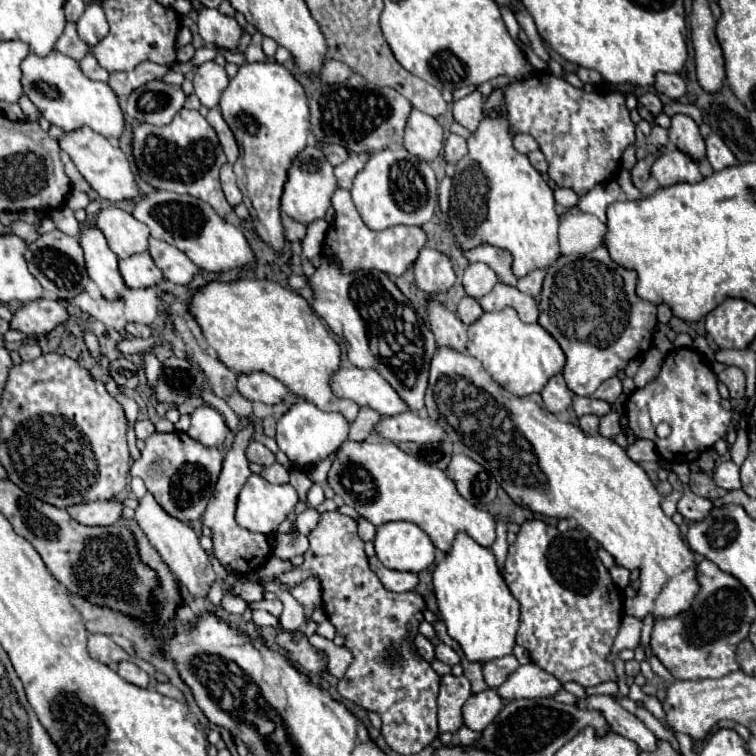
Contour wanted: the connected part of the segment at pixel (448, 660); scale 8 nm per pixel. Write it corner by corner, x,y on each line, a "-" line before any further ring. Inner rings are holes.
436,643
436,659
440,659
442,663
446,663
450,667
456,665
456,663
460,663
460,657
456,655
456,651
452,647
444,645
444,643

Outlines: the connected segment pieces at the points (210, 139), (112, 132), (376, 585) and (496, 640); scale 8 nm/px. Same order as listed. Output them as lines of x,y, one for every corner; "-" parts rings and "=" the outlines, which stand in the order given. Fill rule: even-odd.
182,109
174,121
164,127
150,123
136,125
132,131
132,155
140,177
154,189
188,193
212,205
220,217
226,217
230,211
234,211
226,201
218,181
218,171
226,163
226,155
220,147
216,131
198,111
=
56,49
50,51
46,57
28,53
22,63
22,87
24,95
38,107
42,117
48,119
52,125
58,125
62,131
72,131
80,125
88,125
104,137
118,139
124,129
124,115
120,111
114,91
106,83
90,81
80,71
78,61
=
338,511
322,513
308,539
310,547
304,553
304,563
278,575
278,579
286,585
298,585
308,577
320,579
322,607
336,635
344,637
344,647
354,657
346,677
338,683
338,693
380,715
382,735
396,753
420,753
438,735
436,699
440,687
440,675
418,655
414,643
418,625
424,621
424,597
416,591
392,593
382,587
368,567
364,541
358,537
352,517
=
464,531
456,533
452,547
444,553
444,559
440,563
436,563
432,577
434,577
436,603
438,603
438,609
440,609
444,623
448,627
448,635
460,643
464,655
470,661
490,661
490,659
504,657
504,655
512,653
518,623
520,623
520,603
510,593
510,589
500,573
500,567
496,563
496,557
488,547
480,547

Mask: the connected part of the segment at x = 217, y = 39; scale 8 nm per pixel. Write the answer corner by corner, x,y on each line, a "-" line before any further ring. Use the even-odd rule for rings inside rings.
204,7
198,17
198,33
206,43
236,51
242,37
242,27
236,23
234,17
222,15
218,9

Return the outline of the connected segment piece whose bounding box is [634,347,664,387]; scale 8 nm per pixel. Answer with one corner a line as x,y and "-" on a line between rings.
652,347
652,349
644,355
644,361
642,361
638,373
634,375
636,387
644,387
644,385
648,385
652,379
656,379
656,375
660,373
662,363
664,363
664,353
660,353
656,347

